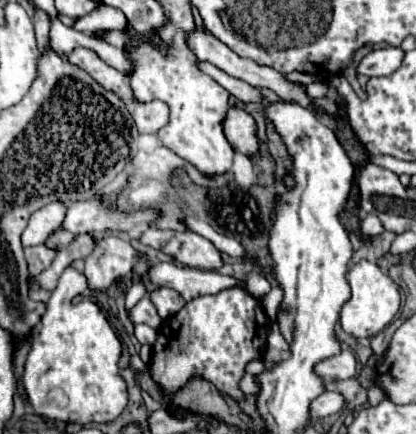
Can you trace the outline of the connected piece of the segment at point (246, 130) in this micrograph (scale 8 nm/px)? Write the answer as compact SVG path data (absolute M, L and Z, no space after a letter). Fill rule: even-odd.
M230 106L224 118L224 134L230 142L230 146L244 156L258 156L260 144L258 144L258 126L256 120L240 106Z

